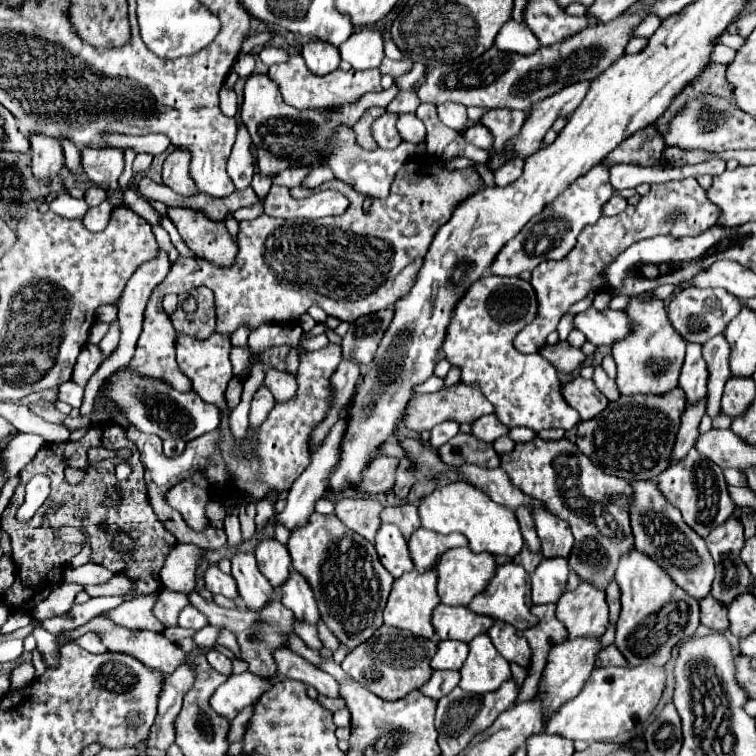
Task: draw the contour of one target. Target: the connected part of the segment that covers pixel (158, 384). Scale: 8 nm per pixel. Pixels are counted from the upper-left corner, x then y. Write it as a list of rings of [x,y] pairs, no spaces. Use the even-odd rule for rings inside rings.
[[[120,368],[118,372],[110,374],[104,382],[104,388],[100,388],[100,390],[104,390],[106,396],[118,404],[118,408],[122,408],[124,416],[140,432],[156,434],[162,440],[174,438],[174,440],[190,442],[190,440],[202,436],[204,432],[216,430],[216,426],[220,424],[218,406],[204,402],[194,390],[180,392],[164,380],[142,376],[138,372],[132,372],[130,368]]]

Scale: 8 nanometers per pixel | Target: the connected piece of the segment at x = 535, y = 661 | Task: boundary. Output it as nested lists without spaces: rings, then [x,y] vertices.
[[[556,604],[532,606],[532,614],[538,616],[538,624],[522,632],[532,648],[532,666],[528,668],[528,678],[518,694],[518,700],[528,700],[530,696],[534,696],[546,668],[550,646],[560,644],[568,638],[566,626],[556,618]]]

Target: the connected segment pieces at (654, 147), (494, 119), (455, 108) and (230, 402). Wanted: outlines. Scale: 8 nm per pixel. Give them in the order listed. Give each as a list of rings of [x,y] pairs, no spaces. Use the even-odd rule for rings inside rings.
[[[648,126],[642,132],[636,132],[628,140],[624,140],[614,152],[610,152],[610,156],[606,158],[606,164],[608,166],[618,164],[618,162],[638,164],[638,166],[658,164],[664,148],[662,148],[662,140],[658,140],[658,136],[654,136],[654,132],[656,132],[656,128]]]
[[[494,108],[494,110],[488,110],[480,118],[480,124],[484,124],[492,132],[494,150],[500,154],[506,140],[510,140],[510,136],[518,134],[518,128],[522,128],[524,118],[526,118],[524,112],[508,110],[508,108]]]
[[[442,104],[438,106],[438,116],[448,128],[454,128],[454,130],[460,130],[468,124],[466,108],[462,108],[462,104]]]
[[[235,376],[229,381],[225,397],[227,400],[227,406],[232,411],[240,402],[243,389],[243,383],[241,383]]]

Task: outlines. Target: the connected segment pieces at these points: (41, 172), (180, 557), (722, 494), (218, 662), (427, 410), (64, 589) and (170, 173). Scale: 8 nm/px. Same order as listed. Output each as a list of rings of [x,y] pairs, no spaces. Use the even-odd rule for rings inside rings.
[[[30,134],[30,154],[32,154],[32,172],[38,178],[50,178],[58,174],[64,164],[64,154],[60,140],[46,134]]]
[[[176,544],[166,556],[160,570],[160,582],[174,592],[192,592],[196,586],[196,566],[200,560],[200,548],[192,544]]]
[[[694,448],[688,452],[686,460],[672,464],[670,468],[666,468],[666,472],[658,476],[658,488],[670,500],[670,504],[674,504],[682,512],[684,522],[702,538],[706,538],[716,526],[724,524],[734,512],[734,504],[728,496],[722,468],[710,464],[710,460],[706,460],[704,456],[698,456]]]
[[[210,650],[210,652],[206,654],[206,658],[208,658],[208,662],[212,664],[212,668],[218,670],[220,674],[224,674],[224,676],[230,676],[230,674],[232,674],[232,662],[230,662],[224,654],[220,654],[220,652],[216,652],[216,650]]]
[[[454,384],[452,388],[446,388],[434,394],[414,396],[404,412],[404,422],[410,430],[424,432],[424,430],[432,430],[436,424],[444,420],[456,420],[458,424],[470,424],[472,420],[478,420],[478,416],[484,416],[490,412],[492,412],[492,404],[486,400],[486,396],[482,396],[482,392],[478,392],[478,388],[470,388],[466,384]]]
[[[62,582],[58,588],[54,588],[54,592],[50,592],[50,596],[46,600],[42,600],[38,604],[38,608],[34,608],[32,616],[38,618],[38,620],[48,620],[52,616],[66,614],[72,608],[72,604],[74,604],[76,594],[82,592],[82,590],[84,590],[82,584]]]
[[[174,148],[162,166],[162,178],[166,178],[166,186],[185,197],[198,194],[198,188],[190,178],[190,160],[192,156],[186,148]]]

